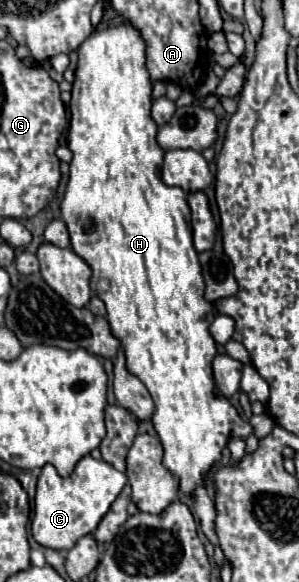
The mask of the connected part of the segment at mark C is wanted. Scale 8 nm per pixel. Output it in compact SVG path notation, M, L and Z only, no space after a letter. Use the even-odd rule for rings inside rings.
M85 455L67 479L61 479L53 465L45 465L37 481L35 515L31 521L33 539L49 549L57 551L73 549L83 535L89 535L97 529L99 521L105 517L111 503L119 497L125 485L127 485L125 473L107 465L103 459L93 459L91 455Z

